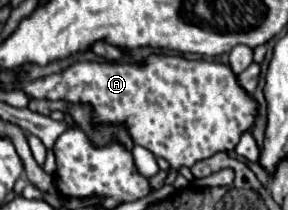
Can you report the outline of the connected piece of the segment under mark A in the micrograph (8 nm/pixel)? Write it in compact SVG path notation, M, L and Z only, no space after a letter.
M148 55L144 63L96 63L76 61L68 69L22 85L34 99L68 101L92 107L92 125L122 125L136 145L146 147L154 157L164 157L170 163L165 185L173 184L180 167L192 167L198 161L210 159L220 151L234 151L240 137L254 129L258 119L258 103L244 87L240 87L230 65L206 59L184 59L180 55Z

